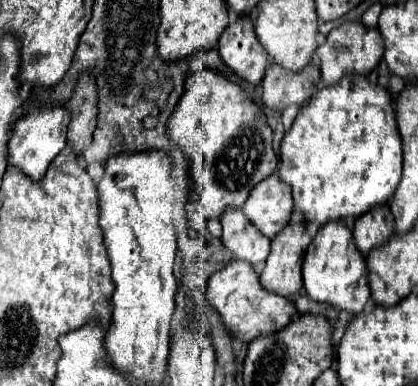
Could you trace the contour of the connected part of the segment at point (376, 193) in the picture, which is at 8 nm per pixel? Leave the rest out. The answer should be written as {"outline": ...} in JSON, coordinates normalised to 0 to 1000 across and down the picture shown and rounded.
{"outline":[[[880,197],[813,207],[813,218],[794,218],[794,228],[770,223],[766,238],[718,280],[670,378],[675,430],[665,435],[665,456],[699,482],[708,560],[775,580],[789,570],[856,565],[904,528],[928,528],[962,456],[962,373],[947,332],[933,238]]]}

